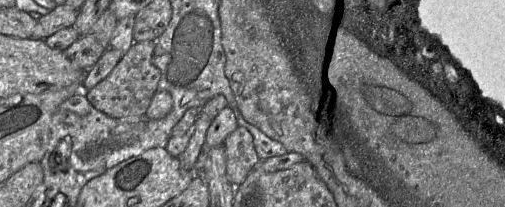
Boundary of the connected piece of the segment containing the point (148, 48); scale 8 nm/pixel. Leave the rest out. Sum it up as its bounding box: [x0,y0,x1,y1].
[83,40,160,118]

